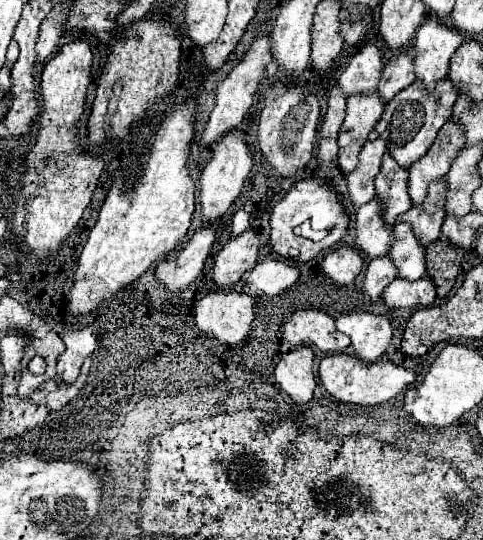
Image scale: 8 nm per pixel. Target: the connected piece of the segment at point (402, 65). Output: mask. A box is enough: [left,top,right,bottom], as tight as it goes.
[378,47,416,103]

